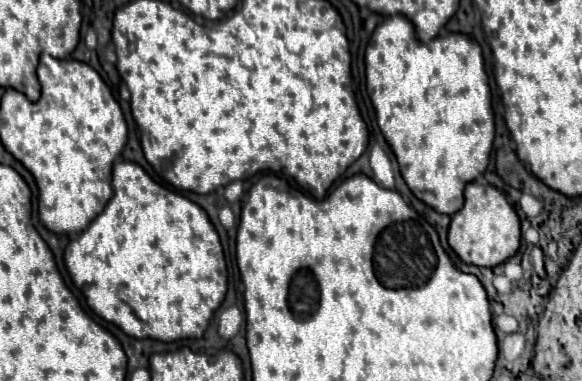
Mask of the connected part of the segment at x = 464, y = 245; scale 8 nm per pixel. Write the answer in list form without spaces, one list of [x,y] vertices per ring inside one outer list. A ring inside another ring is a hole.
[[[470,182],[464,190],[464,206],[452,216],[448,244],[466,264],[494,268],[512,258],[520,246],[520,220],[506,196],[490,184]]]

